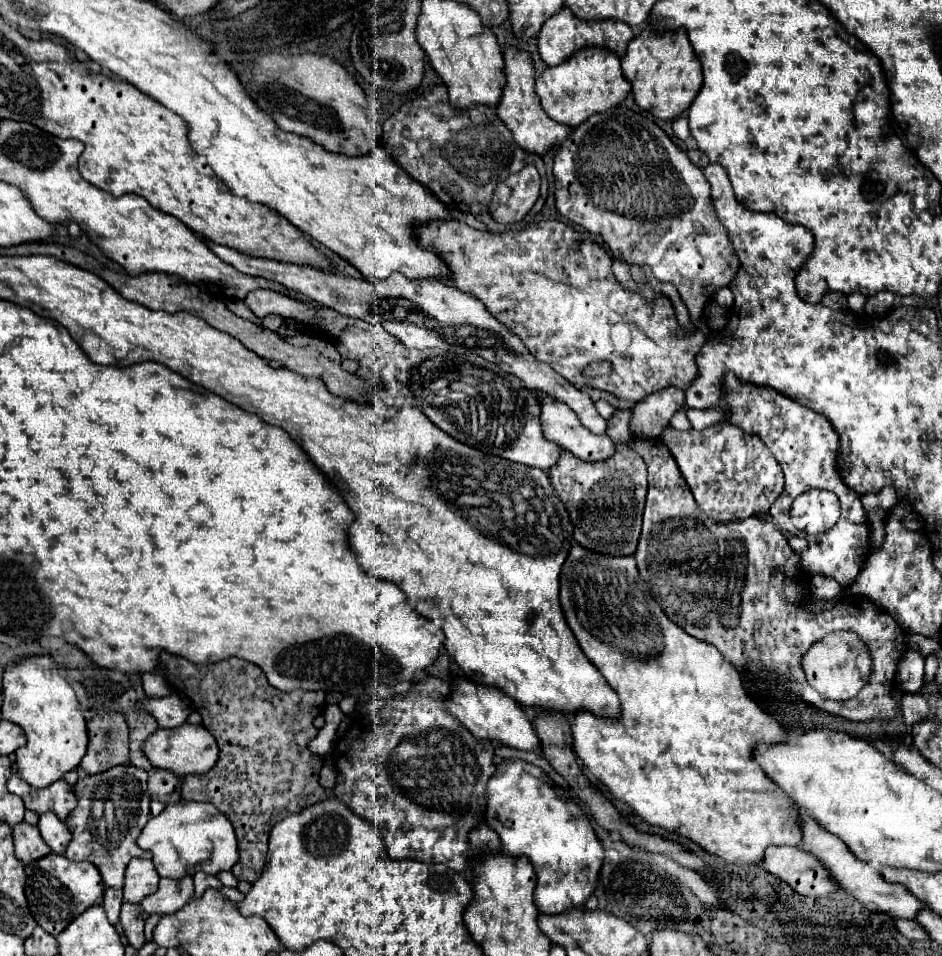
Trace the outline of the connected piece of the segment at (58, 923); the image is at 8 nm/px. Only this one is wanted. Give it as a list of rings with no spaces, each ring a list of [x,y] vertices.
[[[50,852],[44,858],[26,864],[24,872],[26,872],[28,908],[34,916],[34,920],[38,922],[38,926],[42,926],[52,936],[58,936],[86,908],[102,902],[104,884],[102,884],[102,876],[94,868],[94,864],[74,862],[62,854]]]

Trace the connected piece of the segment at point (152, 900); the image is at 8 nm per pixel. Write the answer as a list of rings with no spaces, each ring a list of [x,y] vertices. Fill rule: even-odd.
[[[190,876],[172,880],[172,878],[160,878],[160,888],[156,894],[142,900],[142,908],[146,914],[172,914],[180,910],[192,896],[192,882]]]

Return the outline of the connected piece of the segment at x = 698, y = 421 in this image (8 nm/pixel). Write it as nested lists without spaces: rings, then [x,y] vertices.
[[[686,408],[686,416],[688,416],[694,430],[702,430],[702,428],[716,424],[716,420],[722,420],[722,410],[720,408],[710,408],[710,410]]]

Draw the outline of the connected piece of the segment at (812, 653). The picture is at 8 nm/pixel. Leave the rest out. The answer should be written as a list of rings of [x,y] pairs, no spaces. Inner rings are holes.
[[[836,630],[824,636],[824,640],[818,640],[818,644],[812,646],[802,660],[808,684],[830,700],[850,700],[852,696],[858,696],[860,688],[864,688],[868,682],[868,676],[872,672],[870,666],[872,656],[868,656],[868,646],[852,630]]]

